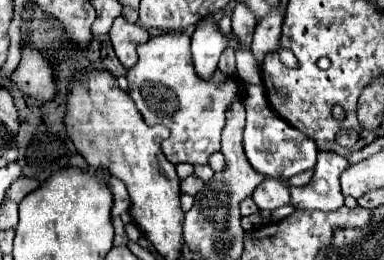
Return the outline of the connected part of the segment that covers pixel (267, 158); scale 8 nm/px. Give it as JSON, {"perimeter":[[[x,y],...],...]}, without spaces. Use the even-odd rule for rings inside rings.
{"perimeter":[[[247,86],[243,94],[243,102],[247,108],[247,126],[243,134],[243,146],[249,164],[263,176],[267,178],[285,178],[289,180],[291,176],[309,170],[315,166],[317,160],[317,146],[311,138],[307,138],[303,132],[297,128],[291,128],[269,104],[263,86]]]}

